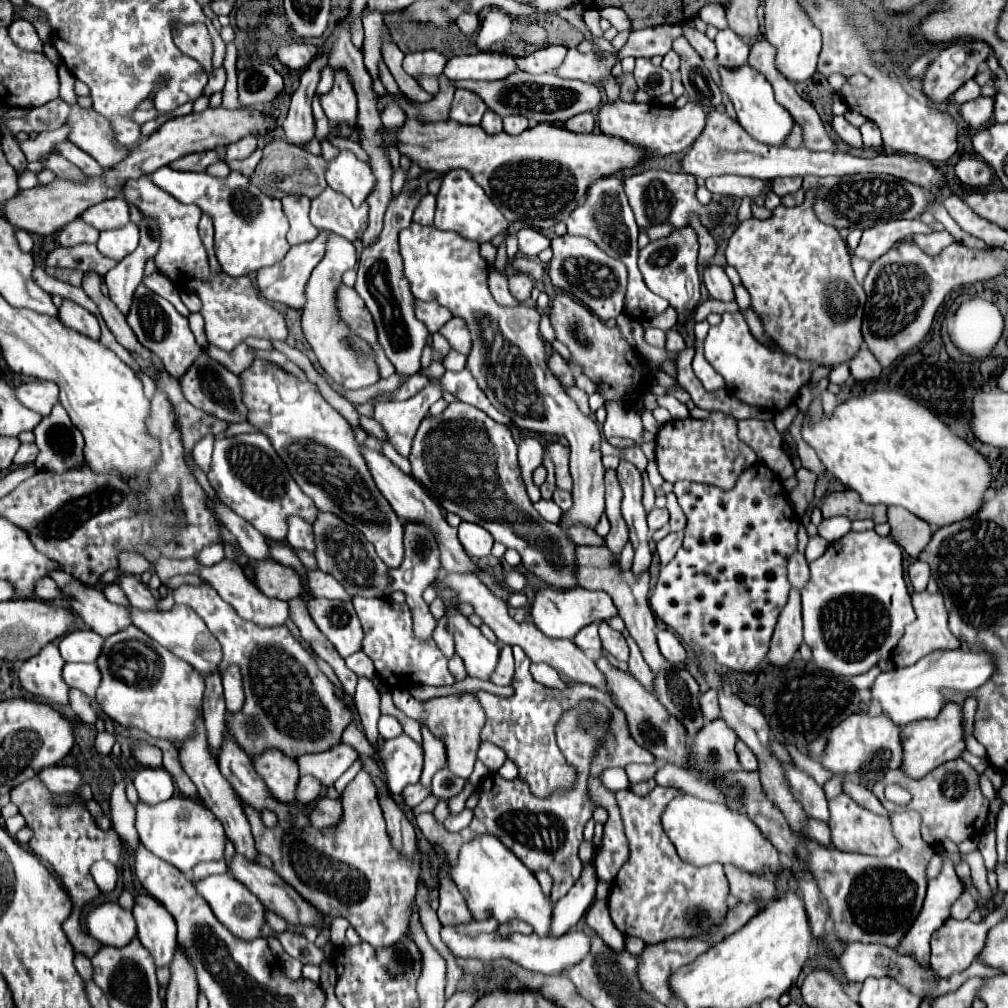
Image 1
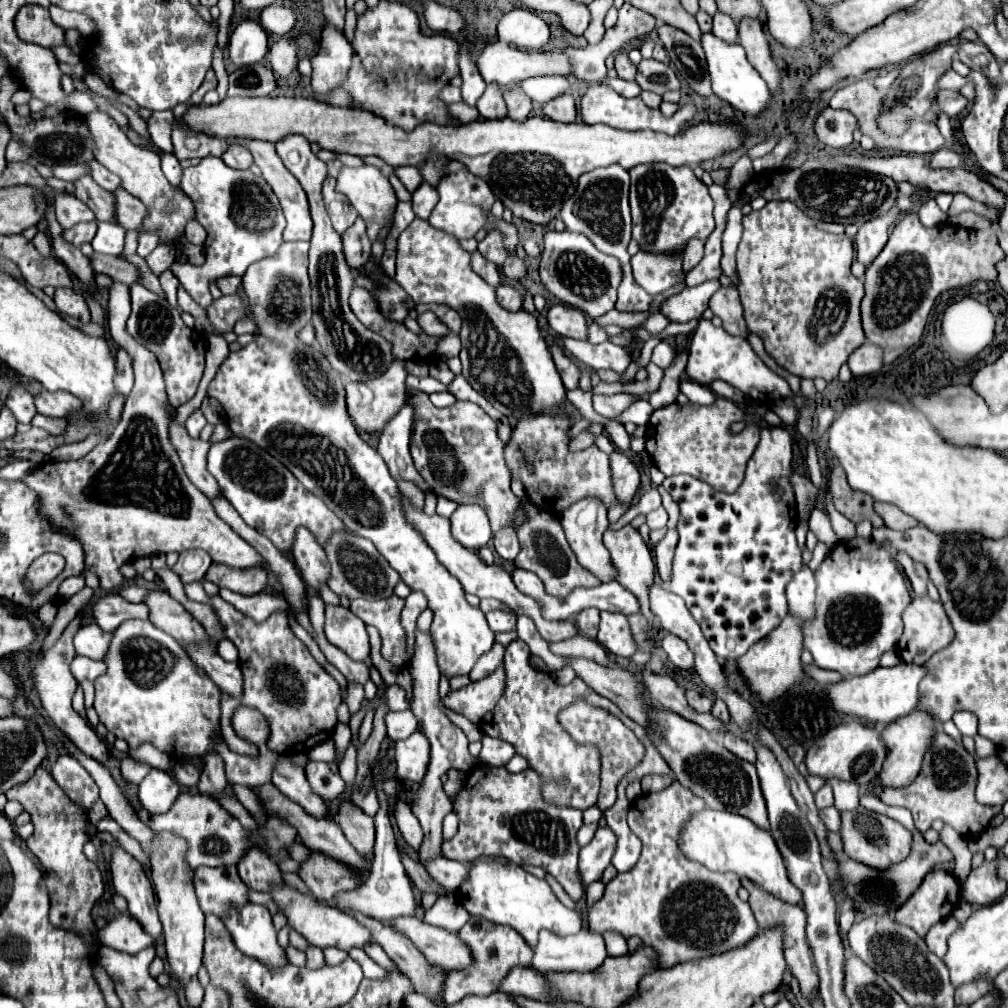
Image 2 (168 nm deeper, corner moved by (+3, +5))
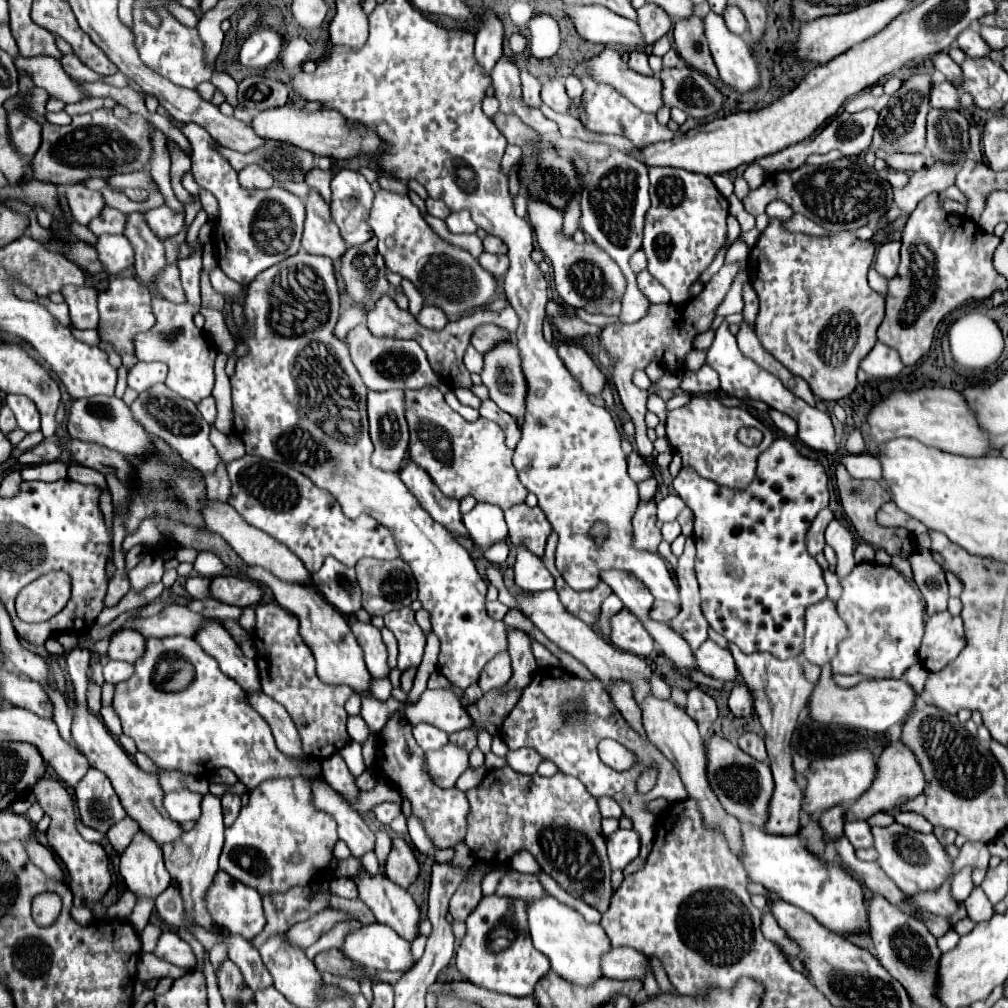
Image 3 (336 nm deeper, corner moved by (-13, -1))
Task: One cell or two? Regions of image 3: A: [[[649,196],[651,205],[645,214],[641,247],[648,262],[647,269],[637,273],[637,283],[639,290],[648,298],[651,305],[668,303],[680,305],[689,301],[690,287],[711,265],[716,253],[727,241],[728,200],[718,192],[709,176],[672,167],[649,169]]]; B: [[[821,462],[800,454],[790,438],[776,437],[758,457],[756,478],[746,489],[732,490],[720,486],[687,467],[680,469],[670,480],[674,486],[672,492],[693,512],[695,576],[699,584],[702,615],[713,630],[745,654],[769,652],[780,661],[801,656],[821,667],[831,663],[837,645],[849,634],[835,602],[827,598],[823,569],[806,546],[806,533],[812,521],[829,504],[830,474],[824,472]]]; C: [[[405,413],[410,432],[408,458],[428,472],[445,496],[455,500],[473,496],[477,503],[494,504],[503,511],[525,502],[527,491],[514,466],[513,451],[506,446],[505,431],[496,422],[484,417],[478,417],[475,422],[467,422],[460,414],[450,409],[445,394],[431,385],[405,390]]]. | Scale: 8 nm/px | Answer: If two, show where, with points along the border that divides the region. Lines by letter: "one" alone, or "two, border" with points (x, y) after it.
A: two, border (647, 269), (668, 291), (671, 302)
B: two, border (826, 597), (811, 604), (804, 611), (804, 635), (800, 655)
C: one

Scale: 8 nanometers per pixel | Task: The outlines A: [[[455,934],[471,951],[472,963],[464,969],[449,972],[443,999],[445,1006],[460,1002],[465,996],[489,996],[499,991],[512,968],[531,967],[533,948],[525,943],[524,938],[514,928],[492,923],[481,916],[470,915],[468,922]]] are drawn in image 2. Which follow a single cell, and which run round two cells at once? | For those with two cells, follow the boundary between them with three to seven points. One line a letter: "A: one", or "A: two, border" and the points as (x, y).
A: one

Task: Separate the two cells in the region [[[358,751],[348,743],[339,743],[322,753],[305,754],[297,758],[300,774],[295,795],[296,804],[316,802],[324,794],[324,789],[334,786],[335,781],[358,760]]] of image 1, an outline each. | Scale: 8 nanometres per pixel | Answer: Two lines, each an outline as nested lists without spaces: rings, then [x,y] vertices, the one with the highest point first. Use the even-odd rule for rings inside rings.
[[[339,743],[322,753],[305,754],[297,758],[300,776],[315,777],[323,789],[334,786],[335,781],[358,760],[358,751],[348,743]]]
[[[300,776],[295,788],[295,803],[298,805],[305,805],[306,803],[316,802],[323,794],[324,789],[322,782],[315,780],[315,777]]]

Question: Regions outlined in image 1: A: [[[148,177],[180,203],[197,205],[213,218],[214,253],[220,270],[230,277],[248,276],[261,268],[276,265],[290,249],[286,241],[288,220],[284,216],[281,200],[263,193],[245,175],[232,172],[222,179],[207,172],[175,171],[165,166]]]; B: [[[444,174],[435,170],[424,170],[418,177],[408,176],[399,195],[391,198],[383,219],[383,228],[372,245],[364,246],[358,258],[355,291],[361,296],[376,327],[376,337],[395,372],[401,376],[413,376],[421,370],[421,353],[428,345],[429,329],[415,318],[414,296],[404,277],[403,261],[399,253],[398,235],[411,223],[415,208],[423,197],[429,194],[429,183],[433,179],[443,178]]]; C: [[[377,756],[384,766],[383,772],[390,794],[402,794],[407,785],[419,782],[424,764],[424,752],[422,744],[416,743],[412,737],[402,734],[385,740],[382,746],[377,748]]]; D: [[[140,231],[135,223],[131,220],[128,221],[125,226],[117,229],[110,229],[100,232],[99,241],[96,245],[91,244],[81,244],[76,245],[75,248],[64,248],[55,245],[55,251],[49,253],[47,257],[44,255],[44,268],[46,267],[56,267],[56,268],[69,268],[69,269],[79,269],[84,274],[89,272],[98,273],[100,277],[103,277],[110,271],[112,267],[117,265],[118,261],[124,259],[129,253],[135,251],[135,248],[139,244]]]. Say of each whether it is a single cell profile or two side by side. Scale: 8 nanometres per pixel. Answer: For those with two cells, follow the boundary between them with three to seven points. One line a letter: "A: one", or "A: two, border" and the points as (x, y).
A: one
B: one
C: one
D: two, border (95, 246), (106, 254), (117, 262)

